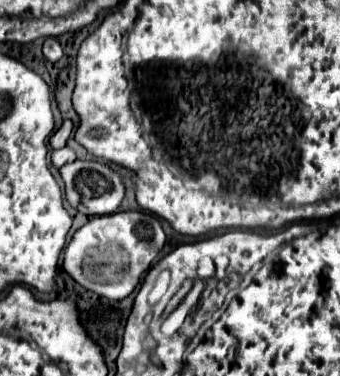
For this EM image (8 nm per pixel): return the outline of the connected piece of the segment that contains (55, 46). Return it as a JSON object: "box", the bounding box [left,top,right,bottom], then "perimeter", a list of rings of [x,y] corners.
{"box":[42,37,62,63],"perimeter":[[[52,37],[44,41],[44,49],[42,49],[42,51],[44,51],[44,57],[46,57],[48,61],[52,61],[52,63],[62,57],[62,47],[60,47],[60,43],[58,43],[56,39],[52,39]]]}

